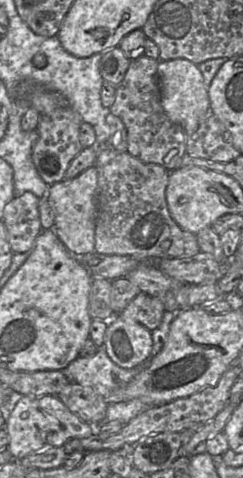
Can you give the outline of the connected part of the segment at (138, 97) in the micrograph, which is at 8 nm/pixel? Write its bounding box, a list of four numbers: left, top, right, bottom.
[109,55,186,171]

